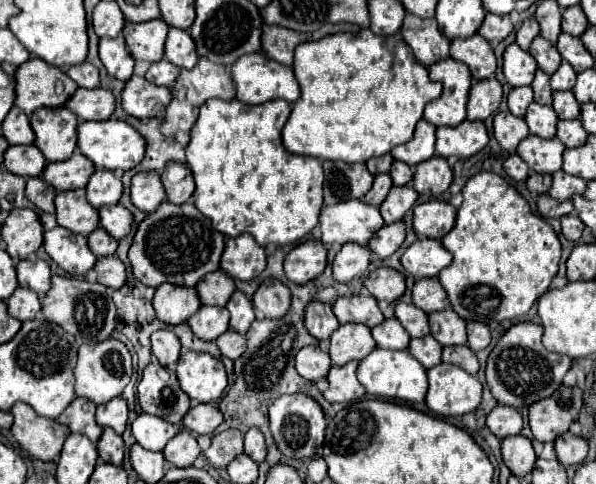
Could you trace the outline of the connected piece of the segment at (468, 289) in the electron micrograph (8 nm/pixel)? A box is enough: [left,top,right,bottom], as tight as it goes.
[438,173,560,323]

